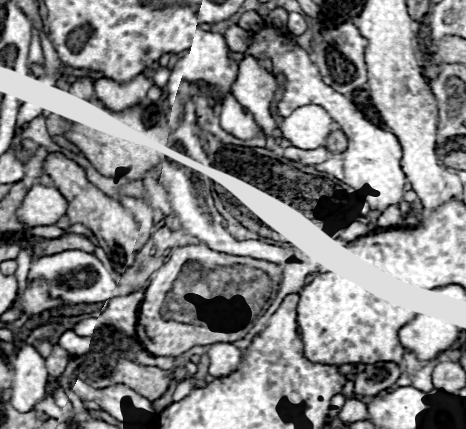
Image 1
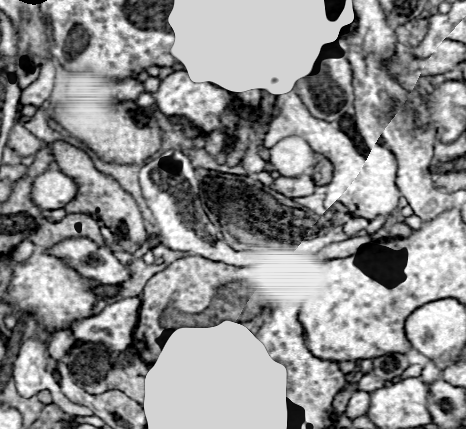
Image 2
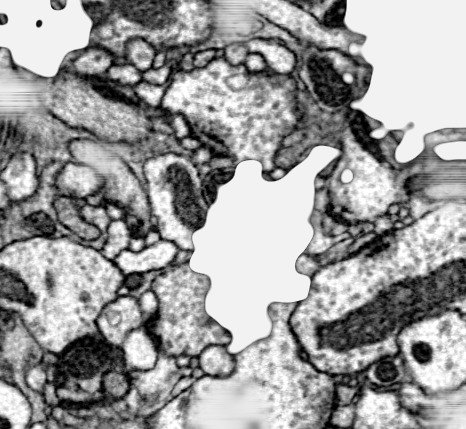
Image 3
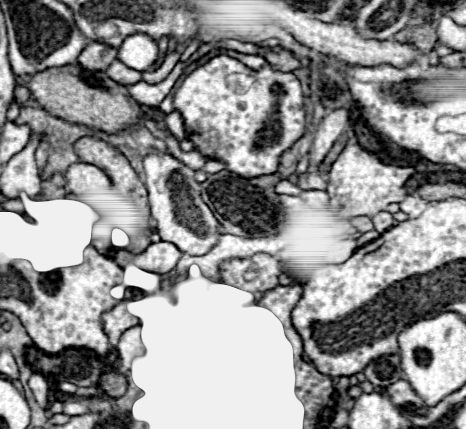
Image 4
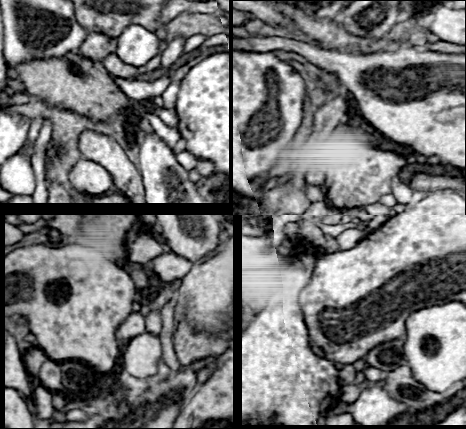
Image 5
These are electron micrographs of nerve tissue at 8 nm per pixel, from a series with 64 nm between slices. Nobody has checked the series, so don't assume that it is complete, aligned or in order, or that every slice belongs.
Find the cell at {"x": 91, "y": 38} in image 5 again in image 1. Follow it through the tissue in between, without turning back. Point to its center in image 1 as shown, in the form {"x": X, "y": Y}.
{"x": 84, "y": 91}

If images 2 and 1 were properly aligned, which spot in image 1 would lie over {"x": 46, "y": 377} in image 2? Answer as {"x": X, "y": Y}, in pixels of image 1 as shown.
{"x": 42, "y": 395}

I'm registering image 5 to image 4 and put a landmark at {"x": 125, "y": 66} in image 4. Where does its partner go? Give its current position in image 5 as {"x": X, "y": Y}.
{"x": 123, "y": 62}

